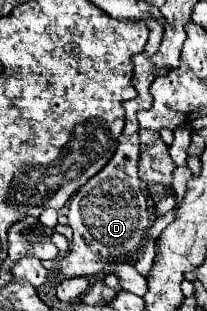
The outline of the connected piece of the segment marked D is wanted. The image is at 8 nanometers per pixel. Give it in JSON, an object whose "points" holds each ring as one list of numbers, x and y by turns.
{"points":[[149,19,147,27,153,27,149,31,149,41,145,45,145,51,133,57,133,79,131,85,137,91,137,97,123,103,125,109,125,129,121,133,121,139,117,141,117,151,107,163,105,169,101,169,85,187,77,191,73,201,69,203,69,227,73,229,71,249,63,257,63,261,57,261,53,283,59,285,63,279,75,277,75,275,97,275,103,273,105,267,119,259,121,255,129,255,131,251,139,249,143,245,145,233,149,229,149,205,147,195,143,191,143,183,137,175,137,163,139,163,139,123,137,123,137,111,147,111,153,105,153,97,149,93,149,87,155,77,165,75,167,69,157,69,149,61,149,55,153,55,161,43,163,37,163,19]]}

